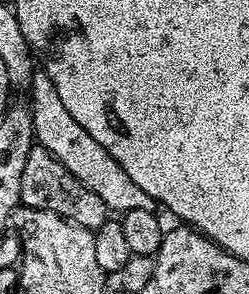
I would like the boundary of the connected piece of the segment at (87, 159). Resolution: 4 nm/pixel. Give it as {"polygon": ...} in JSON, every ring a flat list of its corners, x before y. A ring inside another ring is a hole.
{"polygon":[[34,71,32,92,33,135,40,147,55,154,55,158,59,158,59,162,63,162,63,166,67,166,67,170,71,170,71,174,75,174,75,178,79,178,79,182,87,186,87,190,95,190,95,194,99,194,99,198,103,198,103,202,109,207,110,213,154,210,153,199,143,194,143,190,139,190,139,186,135,186,131,178,127,178,127,170,123,170,123,166,119,166,119,162,115,162,115,158,111,158,111,154,107,154,107,150,103,150,103,146,99,146,99,142,95,142,95,138,91,138,91,134,87,134,83,126,79,126,79,122,75,122,75,118,71,118,67,106,63,106,63,101,59,99,55,82,51,82,44,71]]}

